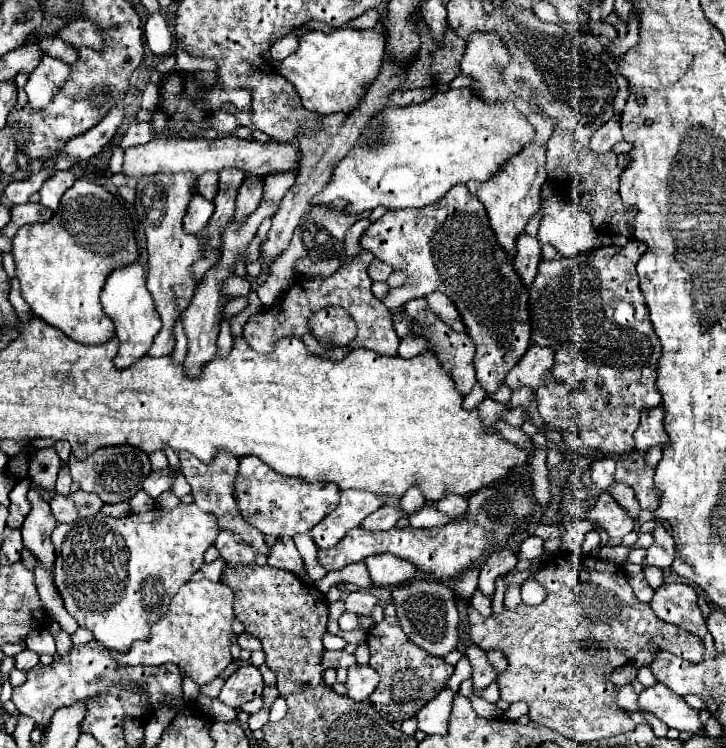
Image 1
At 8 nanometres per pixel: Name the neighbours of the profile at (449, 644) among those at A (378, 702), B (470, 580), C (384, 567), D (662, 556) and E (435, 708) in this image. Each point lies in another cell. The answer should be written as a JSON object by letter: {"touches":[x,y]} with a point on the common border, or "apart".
{"A":{"touches":[415,642]},"B":{"touches":[454,592]},"C":{"touches":[406,583]},"D":"apart","E":"apart"}

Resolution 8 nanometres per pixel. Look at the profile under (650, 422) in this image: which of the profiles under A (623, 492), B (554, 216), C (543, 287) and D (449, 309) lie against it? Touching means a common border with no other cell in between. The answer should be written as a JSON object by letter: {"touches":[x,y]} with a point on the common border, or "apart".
{"A":"apart","B":"apart","C":{"touches":[639,422]},"D":"apart"}

